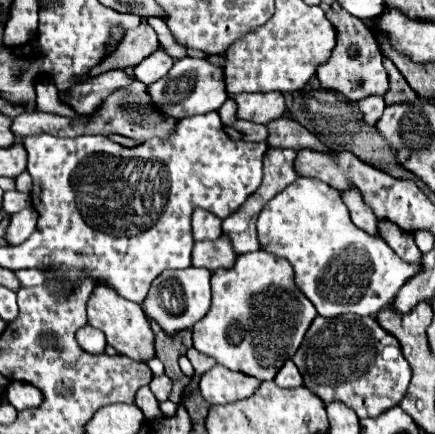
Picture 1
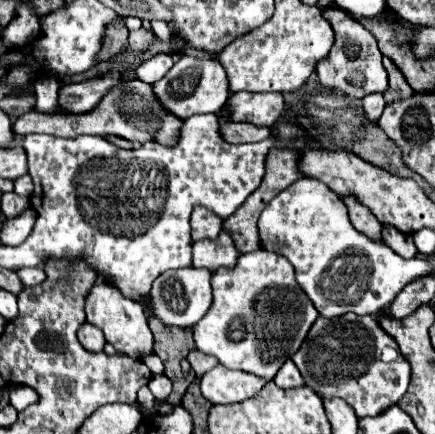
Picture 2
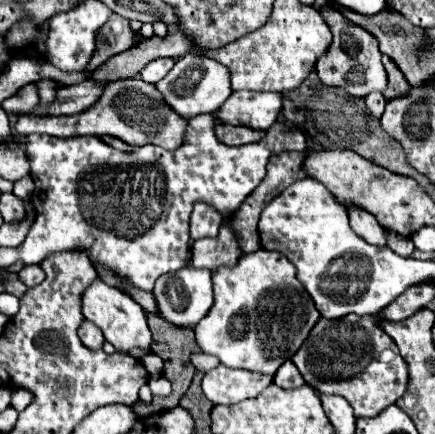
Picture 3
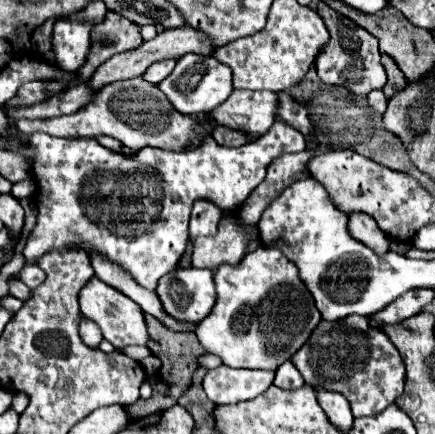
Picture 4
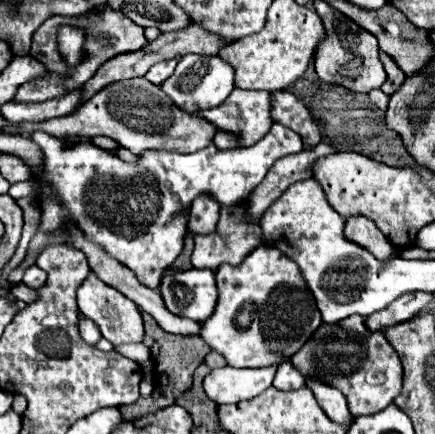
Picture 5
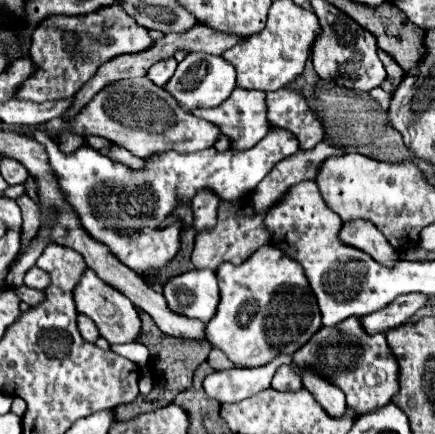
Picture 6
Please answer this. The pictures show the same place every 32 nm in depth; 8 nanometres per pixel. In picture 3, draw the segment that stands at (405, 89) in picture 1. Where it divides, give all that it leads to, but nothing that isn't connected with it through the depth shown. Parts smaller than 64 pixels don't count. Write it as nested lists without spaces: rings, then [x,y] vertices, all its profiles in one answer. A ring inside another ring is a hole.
[[[382,56],[382,64],[384,64],[386,72],[388,72],[388,88],[384,90],[384,98],[386,100],[394,100],[394,98],[406,96],[412,88],[404,80],[404,74],[398,70],[398,66],[388,56]]]

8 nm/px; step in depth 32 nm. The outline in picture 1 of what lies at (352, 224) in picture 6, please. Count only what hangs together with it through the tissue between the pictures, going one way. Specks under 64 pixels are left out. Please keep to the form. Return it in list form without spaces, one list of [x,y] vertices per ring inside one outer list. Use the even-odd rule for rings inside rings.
[[[348,188],[348,192],[342,192],[342,200],[348,206],[350,216],[352,216],[352,222],[358,228],[362,228],[368,234],[376,234],[378,232],[374,212],[364,204],[364,200],[362,200],[360,192],[356,192],[356,188]]]

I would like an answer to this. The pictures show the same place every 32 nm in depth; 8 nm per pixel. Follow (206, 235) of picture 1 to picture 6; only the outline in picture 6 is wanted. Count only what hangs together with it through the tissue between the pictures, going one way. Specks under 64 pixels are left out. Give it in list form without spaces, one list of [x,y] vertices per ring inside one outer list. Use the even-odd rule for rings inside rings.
[[[202,190],[194,196],[194,200],[192,200],[192,214],[194,214],[192,228],[196,232],[214,228],[216,218],[218,218],[218,204],[220,204],[220,200],[210,190],[206,190],[206,192]]]

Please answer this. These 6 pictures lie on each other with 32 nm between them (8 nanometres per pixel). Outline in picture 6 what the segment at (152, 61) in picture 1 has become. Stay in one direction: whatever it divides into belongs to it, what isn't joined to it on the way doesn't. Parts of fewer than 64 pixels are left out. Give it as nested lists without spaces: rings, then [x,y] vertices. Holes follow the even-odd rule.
[[[174,58],[160,60],[160,62],[156,62],[156,64],[148,70],[146,78],[152,80],[156,86],[164,86],[164,84],[172,78],[172,74],[174,74],[174,70],[176,70],[176,64],[178,64],[178,62],[176,62]]]

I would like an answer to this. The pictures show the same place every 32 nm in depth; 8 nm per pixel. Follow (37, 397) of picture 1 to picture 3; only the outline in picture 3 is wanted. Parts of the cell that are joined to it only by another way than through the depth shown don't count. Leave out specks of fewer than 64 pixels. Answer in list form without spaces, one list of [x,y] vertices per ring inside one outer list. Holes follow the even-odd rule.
[[[14,388],[14,390],[12,390],[12,406],[14,406],[18,412],[22,412],[32,400],[34,400],[34,396],[32,396],[26,388]]]

